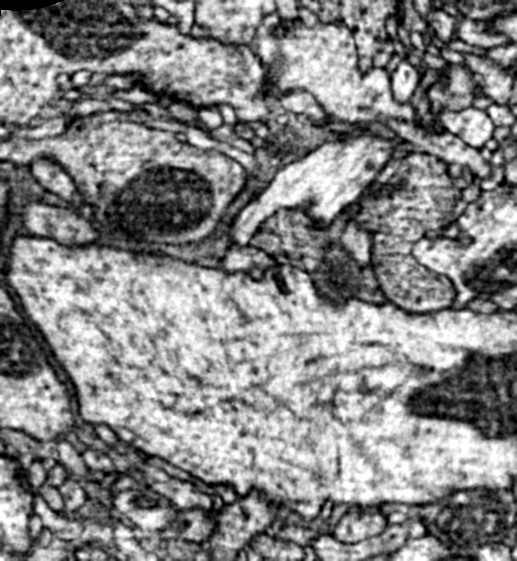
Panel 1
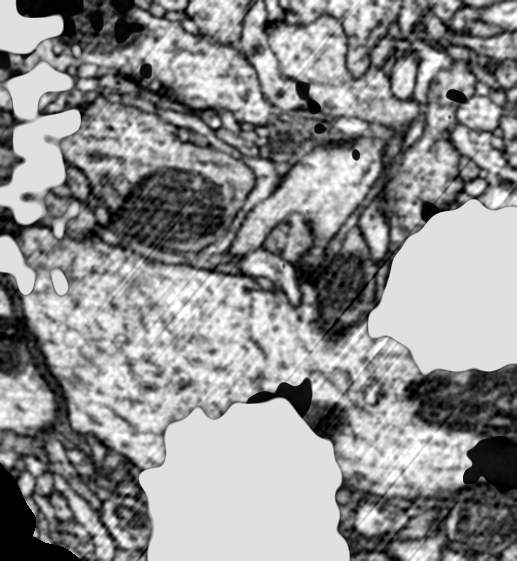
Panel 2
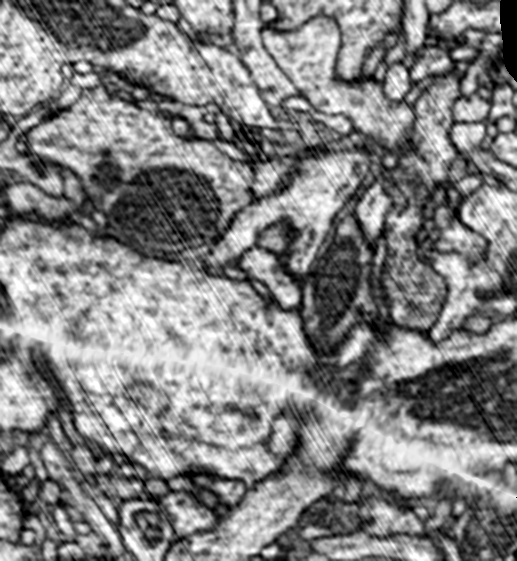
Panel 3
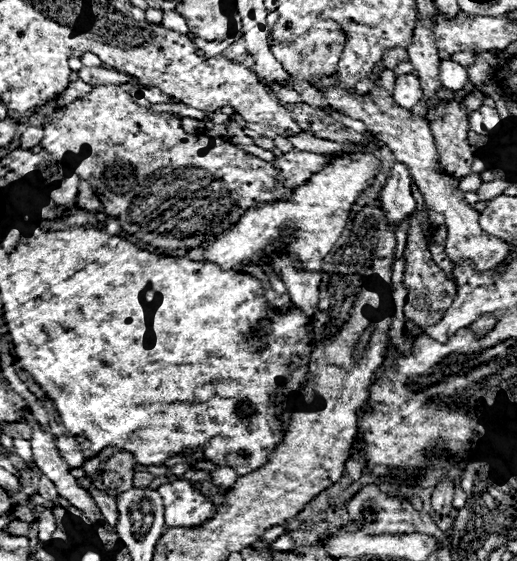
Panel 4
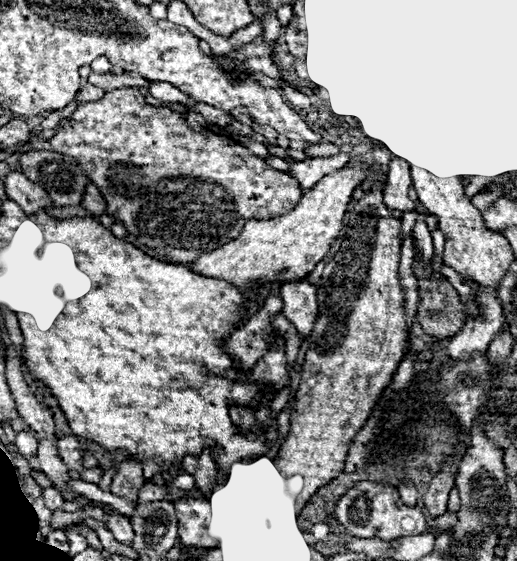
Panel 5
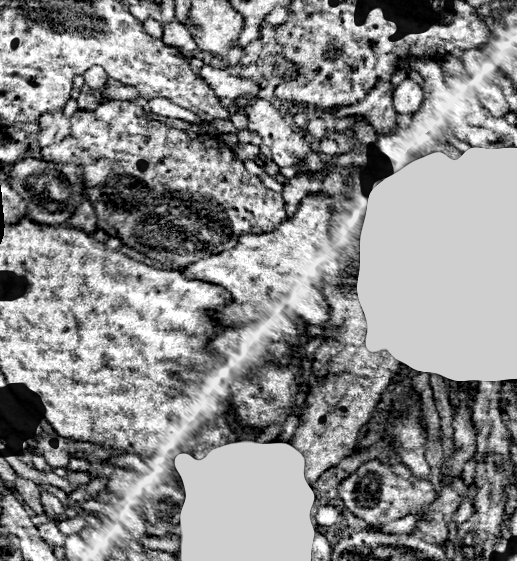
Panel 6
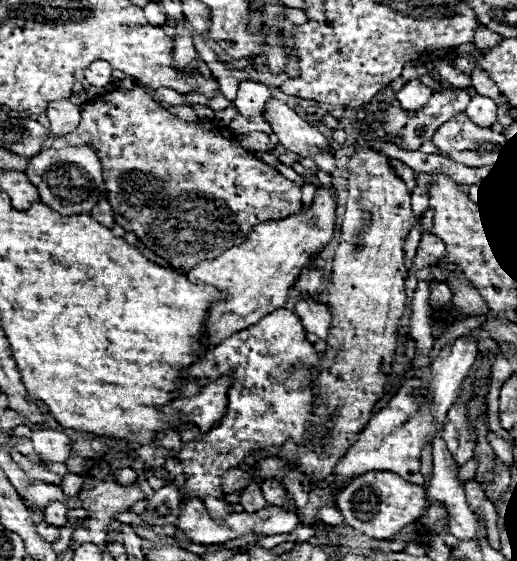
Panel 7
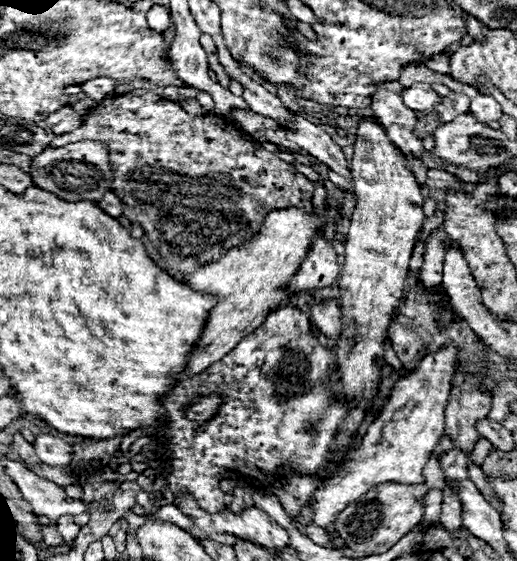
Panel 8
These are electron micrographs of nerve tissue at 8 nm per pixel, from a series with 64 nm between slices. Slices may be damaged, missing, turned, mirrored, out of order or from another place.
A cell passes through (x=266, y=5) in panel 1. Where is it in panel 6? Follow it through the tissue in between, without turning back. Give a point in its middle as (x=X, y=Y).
(x=214, y=25)

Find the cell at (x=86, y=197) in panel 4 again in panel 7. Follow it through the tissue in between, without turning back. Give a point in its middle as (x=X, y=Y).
(x=104, y=214)

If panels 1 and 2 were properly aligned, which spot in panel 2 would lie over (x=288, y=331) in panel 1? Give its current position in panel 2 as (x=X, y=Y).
(x=293, y=340)

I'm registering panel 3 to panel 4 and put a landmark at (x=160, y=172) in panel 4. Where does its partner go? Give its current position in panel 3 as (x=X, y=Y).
(x=152, y=174)

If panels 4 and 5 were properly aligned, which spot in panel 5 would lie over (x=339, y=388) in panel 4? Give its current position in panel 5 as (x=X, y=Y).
(x=335, y=399)

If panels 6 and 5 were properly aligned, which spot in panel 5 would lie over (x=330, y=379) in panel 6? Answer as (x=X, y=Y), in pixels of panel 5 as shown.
(x=319, y=393)

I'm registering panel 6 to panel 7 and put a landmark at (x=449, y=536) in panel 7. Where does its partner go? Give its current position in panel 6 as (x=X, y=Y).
(x=455, y=520)

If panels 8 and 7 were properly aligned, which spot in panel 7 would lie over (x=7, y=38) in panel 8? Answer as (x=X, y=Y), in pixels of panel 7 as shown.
(x=10, y=9)

